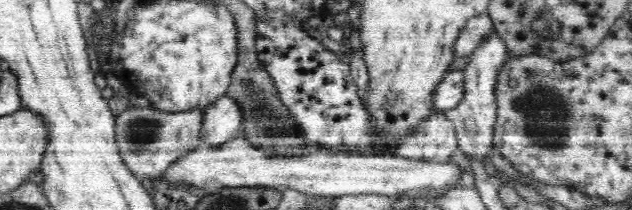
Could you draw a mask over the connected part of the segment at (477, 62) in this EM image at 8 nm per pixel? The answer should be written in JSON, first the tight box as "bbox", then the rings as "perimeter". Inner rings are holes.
{"bbox":[444,31,508,168],"perimeter":[[[494,31],[489,33],[481,45],[469,55],[467,65],[463,70],[465,74],[465,93],[461,103],[444,114],[453,122],[458,139],[458,148],[464,154],[479,159],[486,168],[490,168],[491,149],[493,144],[493,133],[495,133],[495,121],[497,121],[497,98],[495,98],[495,87],[497,75],[503,69],[503,63],[508,59],[503,38]]]}

